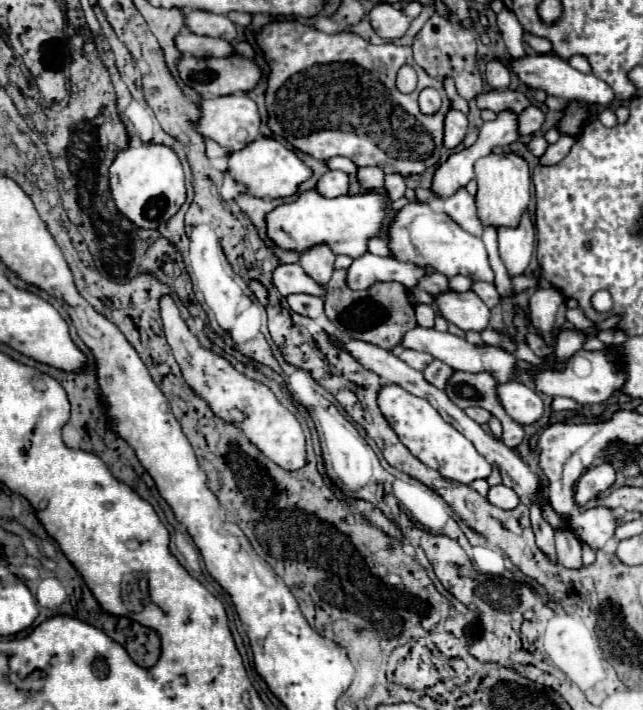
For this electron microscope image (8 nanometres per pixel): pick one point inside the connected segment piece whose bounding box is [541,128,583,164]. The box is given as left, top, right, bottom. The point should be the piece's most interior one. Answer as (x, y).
(556, 152)

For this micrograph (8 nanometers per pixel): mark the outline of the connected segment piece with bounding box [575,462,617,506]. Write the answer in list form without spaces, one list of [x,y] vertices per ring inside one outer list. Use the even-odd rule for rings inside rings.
[[[611,462],[589,468],[577,482],[575,502],[581,506],[581,504],[589,502],[591,498],[595,498],[599,492],[611,488],[613,482],[615,482],[615,476],[617,476],[617,470],[615,470],[615,466]]]

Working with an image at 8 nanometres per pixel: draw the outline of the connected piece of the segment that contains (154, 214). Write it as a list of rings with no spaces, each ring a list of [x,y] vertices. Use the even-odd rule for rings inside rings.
[[[141,144],[121,150],[109,168],[109,182],[117,208],[139,228],[159,228],[187,198],[181,160],[165,144]]]

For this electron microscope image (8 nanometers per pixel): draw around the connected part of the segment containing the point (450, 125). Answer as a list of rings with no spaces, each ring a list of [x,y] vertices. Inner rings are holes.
[[[449,110],[445,116],[445,148],[457,148],[469,130],[469,120],[459,110]]]

